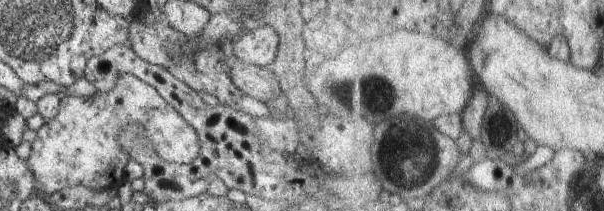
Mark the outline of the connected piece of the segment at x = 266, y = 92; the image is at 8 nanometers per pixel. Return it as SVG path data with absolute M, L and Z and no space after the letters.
M237 62L230 71L230 82L236 89L261 102L275 101L281 93L279 81L270 68Z

